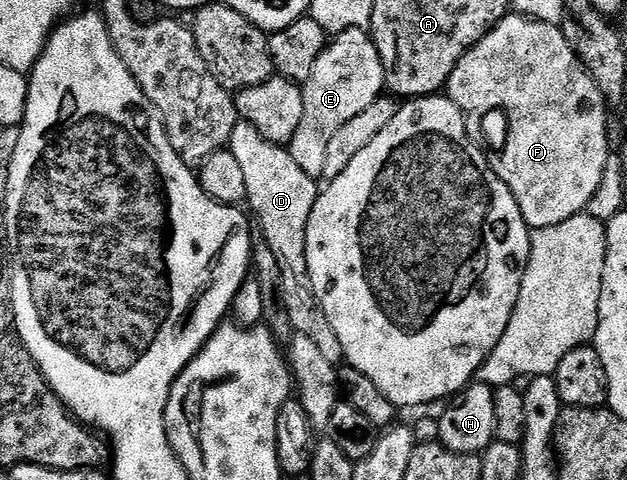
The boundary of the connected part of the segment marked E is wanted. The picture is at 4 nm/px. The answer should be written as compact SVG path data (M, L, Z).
M351 28L339 33L314 62L310 78L302 86L304 90L304 113L302 126L294 134L290 151L294 162L313 178L323 177L326 170L326 150L330 138L350 122L350 118L362 114L370 102L385 91L382 58L374 46L371 35L363 28Z

